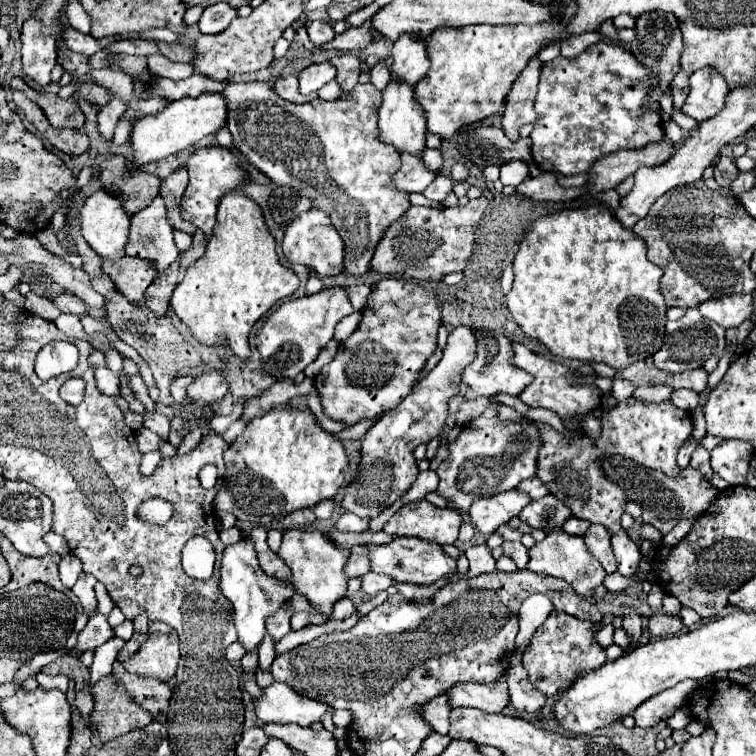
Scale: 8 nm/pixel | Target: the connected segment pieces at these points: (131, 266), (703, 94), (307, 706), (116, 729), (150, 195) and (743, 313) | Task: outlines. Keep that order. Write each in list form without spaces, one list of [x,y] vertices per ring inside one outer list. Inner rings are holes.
[[[124,256],[120,260],[104,260],[102,270],[134,304],[144,304],[144,292],[156,278],[156,270],[152,264],[148,264],[148,260],[136,260],[132,256]]]
[[[702,68],[690,76],[690,94],[682,106],[682,112],[698,122],[708,120],[722,110],[728,92],[730,88],[724,84],[724,76],[720,76],[720,72],[714,68]]]
[[[274,682],[272,686],[264,688],[264,696],[256,702],[256,716],[262,722],[298,724],[302,728],[322,722],[328,710],[328,704],[300,696],[282,682]]]
[[[114,672],[102,676],[94,684],[92,694],[94,712],[90,724],[102,742],[108,742],[130,730],[144,728],[152,722],[152,714],[128,694],[122,682],[116,682]]]
[[[124,156],[102,160],[100,182],[122,200],[122,206],[130,216],[146,208],[160,194],[162,184],[156,174],[148,174],[140,168],[128,168],[128,160]]]
[[[734,294],[724,296],[718,300],[708,300],[706,304],[700,304],[698,310],[702,316],[714,320],[722,328],[738,328],[744,320],[752,316],[752,302],[754,294]]]

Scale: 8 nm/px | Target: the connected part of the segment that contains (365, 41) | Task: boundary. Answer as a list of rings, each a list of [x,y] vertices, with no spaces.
[[[368,18],[362,26],[358,28],[350,26],[346,32],[336,34],[336,38],[320,46],[320,50],[364,50],[368,44],[372,44],[372,40],[374,40],[372,18]]]

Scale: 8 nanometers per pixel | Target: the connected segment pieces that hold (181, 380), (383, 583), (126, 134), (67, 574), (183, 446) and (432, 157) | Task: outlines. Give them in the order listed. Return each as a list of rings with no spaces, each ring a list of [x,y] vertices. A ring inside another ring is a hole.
[[[178,376],[172,380],[172,386],[170,386],[170,392],[172,392],[172,398],[176,402],[182,402],[186,398],[186,388],[192,382],[190,376]]]
[[[368,572],[362,576],[362,590],[368,594],[368,596],[374,596],[382,590],[388,590],[390,586],[394,584],[392,578],[388,578],[386,574],[376,574],[376,572]]]
[[[122,118],[116,126],[116,134],[114,134],[114,144],[116,146],[122,146],[126,140],[130,140],[130,134],[132,134],[132,128],[134,128],[136,120],[126,120]]]
[[[66,554],[62,560],[60,560],[60,578],[62,578],[62,582],[68,586],[68,588],[72,588],[74,584],[76,584],[76,580],[78,580],[78,576],[80,576],[80,572],[82,572],[82,568],[80,568],[80,562],[78,560],[72,560],[72,556],[70,554]]]
[[[197,426],[181,442],[177,448],[176,455],[187,454],[197,447],[197,442],[201,440],[200,427]]]
[[[426,150],[426,154],[424,154],[424,164],[426,164],[426,168],[428,170],[432,170],[432,172],[440,172],[442,170],[442,164],[444,164],[444,154],[442,154],[442,150]]]

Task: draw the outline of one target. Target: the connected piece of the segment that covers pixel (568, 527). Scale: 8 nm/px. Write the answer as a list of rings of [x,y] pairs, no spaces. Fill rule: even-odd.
[[[570,516],[570,518],[564,522],[564,526],[562,526],[564,532],[574,534],[574,536],[584,536],[584,532],[586,532],[588,528],[590,528],[590,522],[580,520],[580,518],[576,518],[576,516]]]

